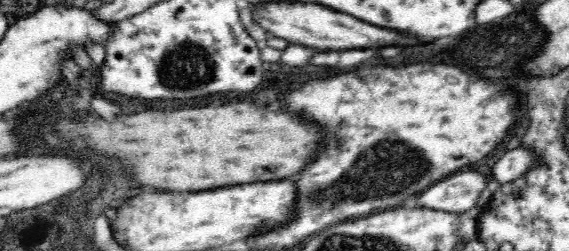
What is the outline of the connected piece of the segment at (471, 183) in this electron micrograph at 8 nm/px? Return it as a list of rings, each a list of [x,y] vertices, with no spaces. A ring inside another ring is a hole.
[[[461,172],[429,187],[417,200],[419,206],[449,213],[469,212],[489,183],[479,172]]]

